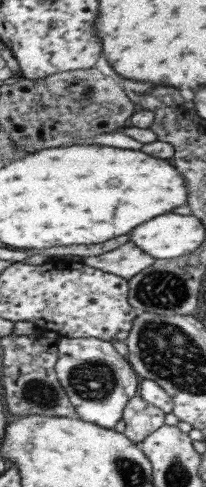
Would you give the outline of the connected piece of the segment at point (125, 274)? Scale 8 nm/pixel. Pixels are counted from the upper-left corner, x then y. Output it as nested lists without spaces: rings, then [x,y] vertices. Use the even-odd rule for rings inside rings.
[[[126,241],[121,246],[97,256],[81,257],[79,262],[109,274],[120,275],[121,278],[127,280],[134,274],[140,273],[154,260],[155,258],[145,254],[132,242]]]

